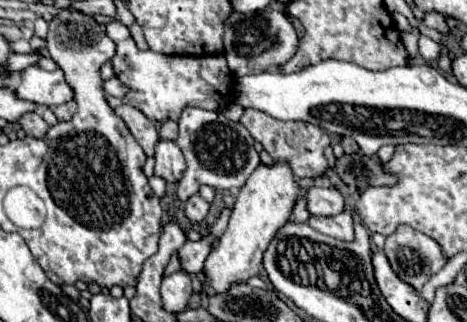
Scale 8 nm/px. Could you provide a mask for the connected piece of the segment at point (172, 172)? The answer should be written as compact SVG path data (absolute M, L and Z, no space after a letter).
M159 140L155 148L155 174L165 182L177 182L185 170L185 158L181 148L173 140Z

